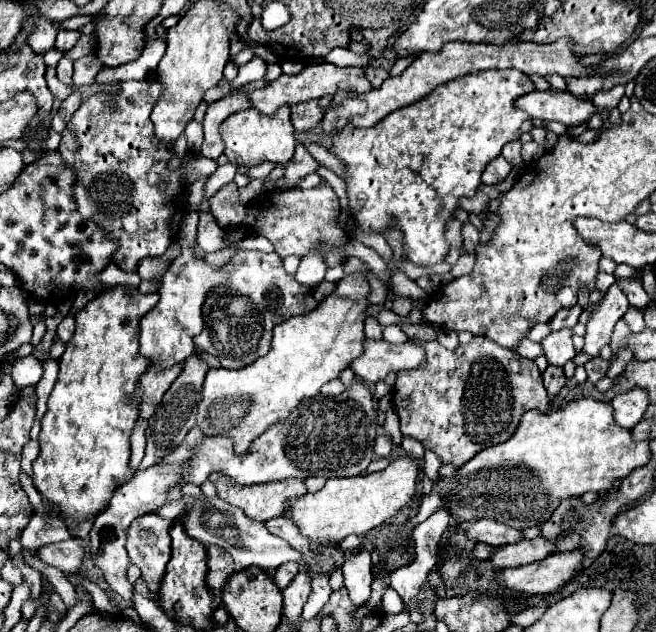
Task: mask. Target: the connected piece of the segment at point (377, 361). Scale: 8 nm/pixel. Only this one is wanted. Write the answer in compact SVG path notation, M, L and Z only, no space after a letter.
M366 339L364 353L352 361L350 369L364 383L378 383L388 373L416 369L426 363L426 353L418 339L410 339L402 345L390 345L386 341Z

